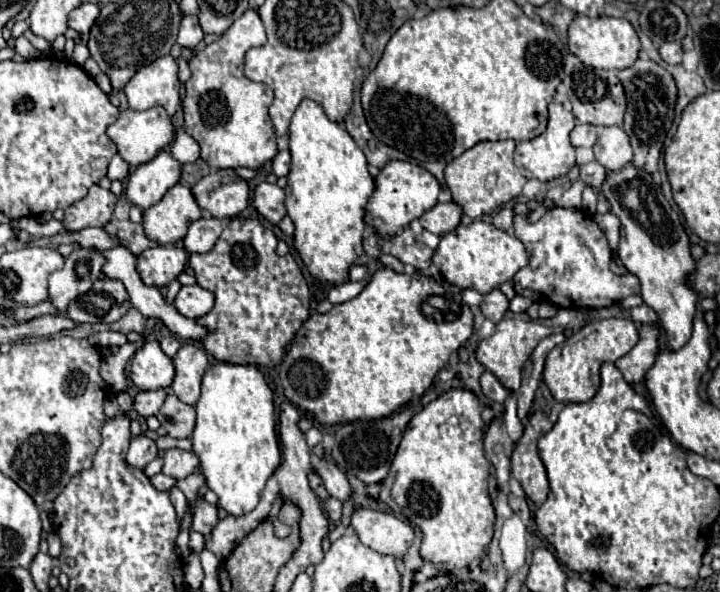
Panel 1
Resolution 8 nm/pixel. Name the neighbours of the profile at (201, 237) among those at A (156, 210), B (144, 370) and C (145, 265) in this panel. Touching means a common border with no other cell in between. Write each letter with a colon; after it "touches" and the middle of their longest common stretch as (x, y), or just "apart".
A: touches (188, 226)
B: apart
C: touches (185, 249)

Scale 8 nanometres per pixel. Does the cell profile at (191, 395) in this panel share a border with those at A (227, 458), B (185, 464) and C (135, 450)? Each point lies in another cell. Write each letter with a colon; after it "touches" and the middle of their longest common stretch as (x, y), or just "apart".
A: touches (200, 383)
B: apart
C: apart

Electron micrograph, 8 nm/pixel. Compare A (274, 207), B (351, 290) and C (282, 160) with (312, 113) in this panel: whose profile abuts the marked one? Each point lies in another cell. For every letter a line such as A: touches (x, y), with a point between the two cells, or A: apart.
A: touches (284, 200)
B: touches (338, 283)
C: touches (290, 161)

